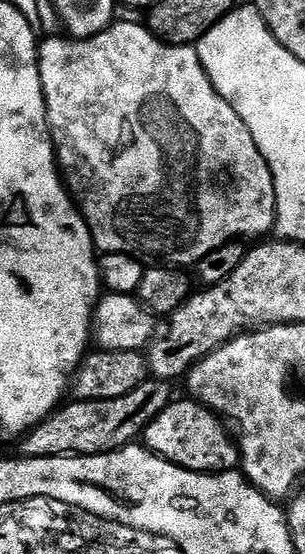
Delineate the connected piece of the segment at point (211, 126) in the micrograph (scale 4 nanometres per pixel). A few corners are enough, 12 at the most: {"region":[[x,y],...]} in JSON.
{"region":[[43,39],[99,253],[197,265],[274,231],[256,138],[197,47]]}

